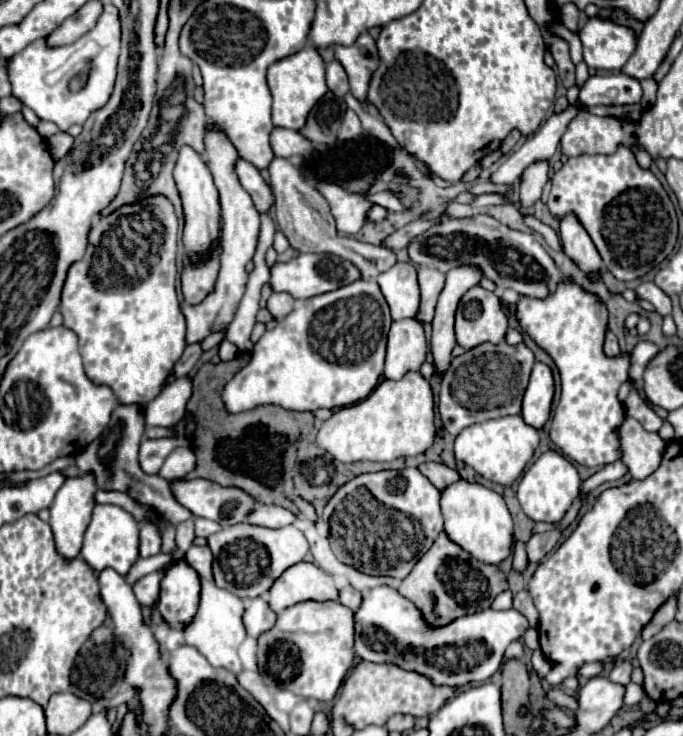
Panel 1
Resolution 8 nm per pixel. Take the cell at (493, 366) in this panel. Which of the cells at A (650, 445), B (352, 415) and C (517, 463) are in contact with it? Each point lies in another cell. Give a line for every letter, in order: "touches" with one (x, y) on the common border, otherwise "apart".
A: apart
B: touches (435, 402)
C: touches (486, 420)

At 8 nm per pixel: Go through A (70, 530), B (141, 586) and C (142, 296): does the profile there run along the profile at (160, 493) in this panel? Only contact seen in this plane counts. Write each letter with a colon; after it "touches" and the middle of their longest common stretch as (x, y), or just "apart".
A: touches (94, 474)
B: apart
C: touches (130, 404)

